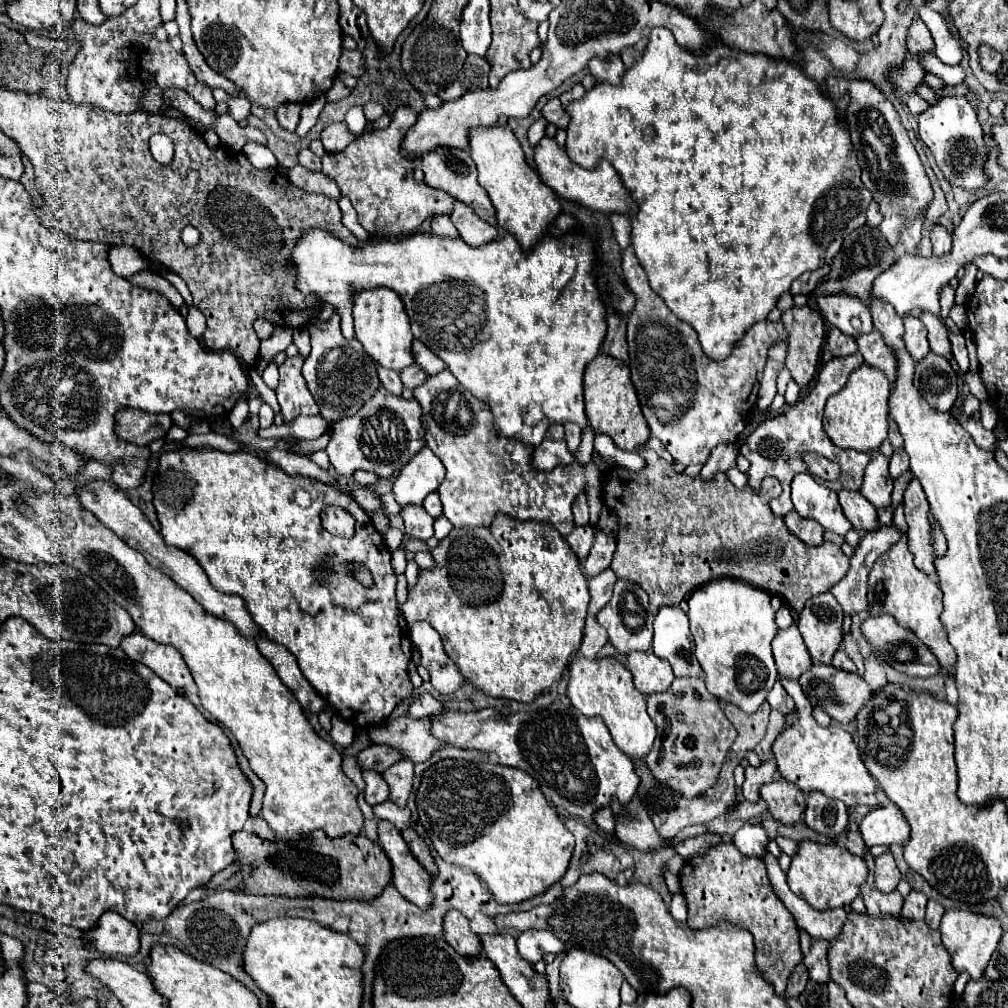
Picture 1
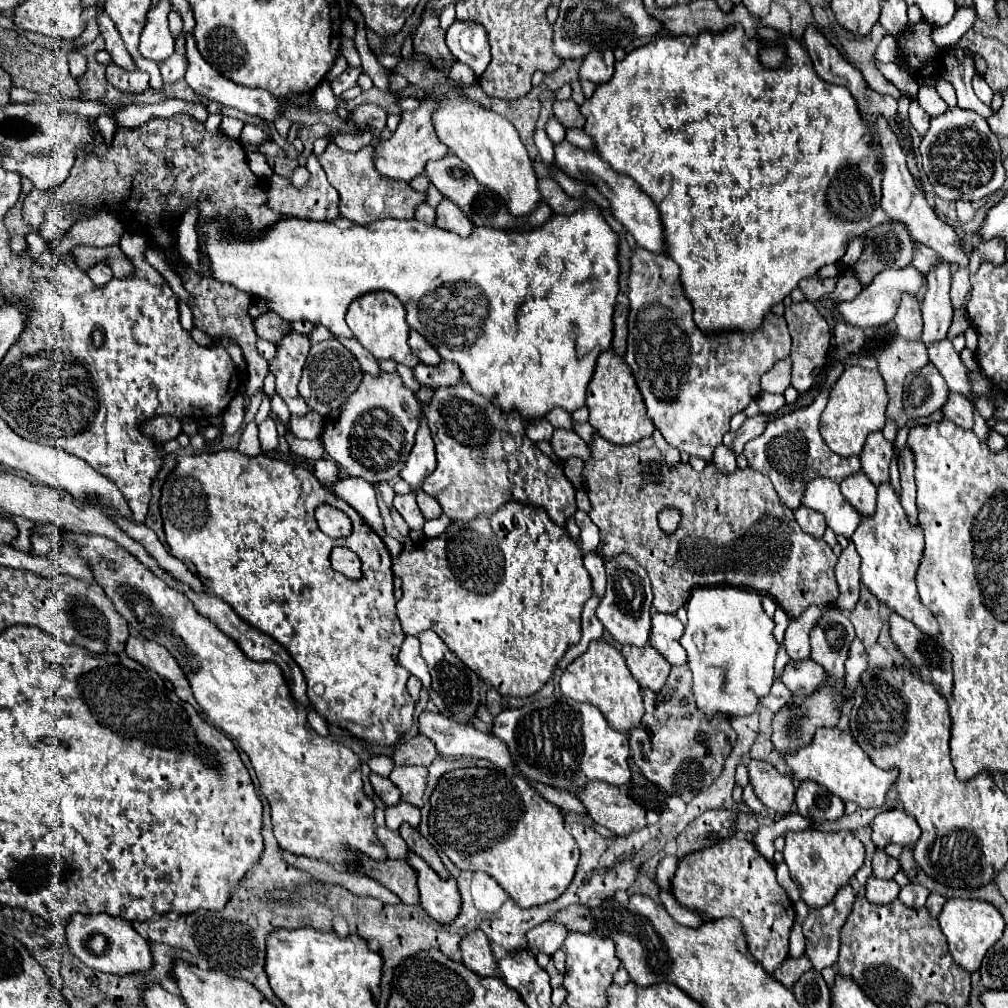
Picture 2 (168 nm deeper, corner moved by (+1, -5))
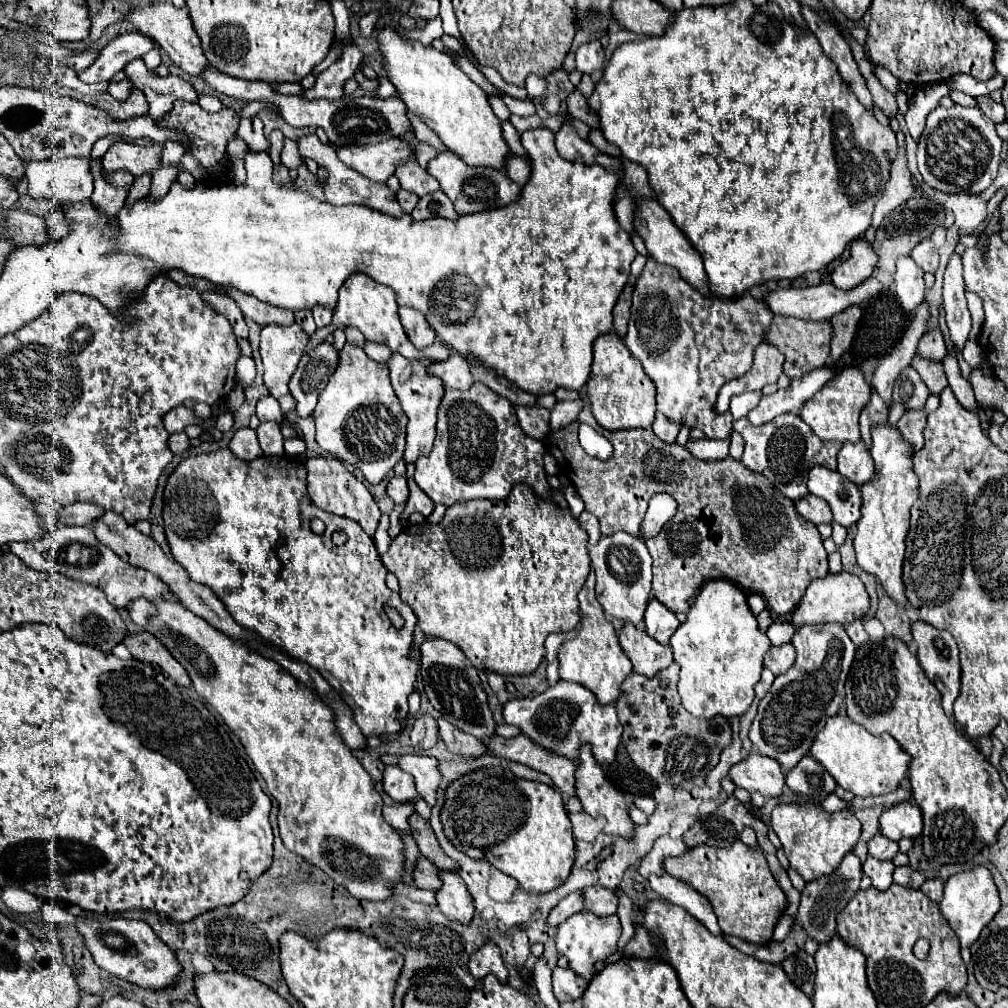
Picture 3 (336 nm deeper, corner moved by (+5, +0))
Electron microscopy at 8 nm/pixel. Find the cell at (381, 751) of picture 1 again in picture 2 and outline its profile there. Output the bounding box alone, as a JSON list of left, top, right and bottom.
[391,735,437,767]

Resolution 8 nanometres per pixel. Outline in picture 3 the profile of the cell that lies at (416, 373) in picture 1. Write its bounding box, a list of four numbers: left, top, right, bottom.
[431,354,473,390]

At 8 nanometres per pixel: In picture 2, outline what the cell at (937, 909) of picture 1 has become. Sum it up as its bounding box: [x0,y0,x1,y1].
[925,893,945,917]

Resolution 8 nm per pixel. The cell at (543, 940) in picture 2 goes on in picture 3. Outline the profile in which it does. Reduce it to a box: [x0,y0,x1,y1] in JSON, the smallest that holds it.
[549,892,583,926]

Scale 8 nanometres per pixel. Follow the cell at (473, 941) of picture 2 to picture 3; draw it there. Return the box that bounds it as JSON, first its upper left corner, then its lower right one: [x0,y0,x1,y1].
[469,942,507,984]

